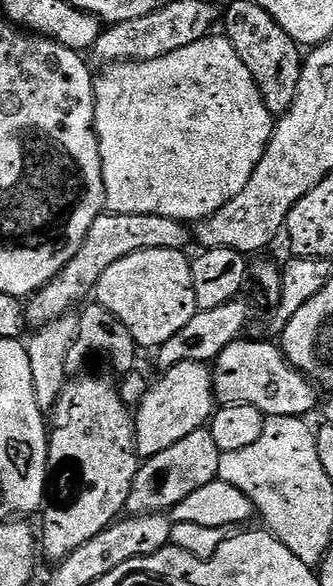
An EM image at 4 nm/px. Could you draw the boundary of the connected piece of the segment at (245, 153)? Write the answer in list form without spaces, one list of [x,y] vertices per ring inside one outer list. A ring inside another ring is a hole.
[[[210,34],[194,46],[182,46],[182,50],[174,50],[162,58],[138,60],[135,62],[112,62],[104,73],[95,77],[96,86],[96,137],[100,143],[102,158],[102,178],[104,179],[104,203],[107,211],[122,214],[162,214],[166,218],[199,222],[213,216],[226,202],[238,198],[242,190],[250,182],[258,162],[262,162],[262,154],[266,154],[268,143],[272,137],[274,117],[266,110],[266,102],[262,102],[262,94],[250,74],[246,70],[242,58],[238,58],[238,50],[230,46],[228,39],[222,34]]]

